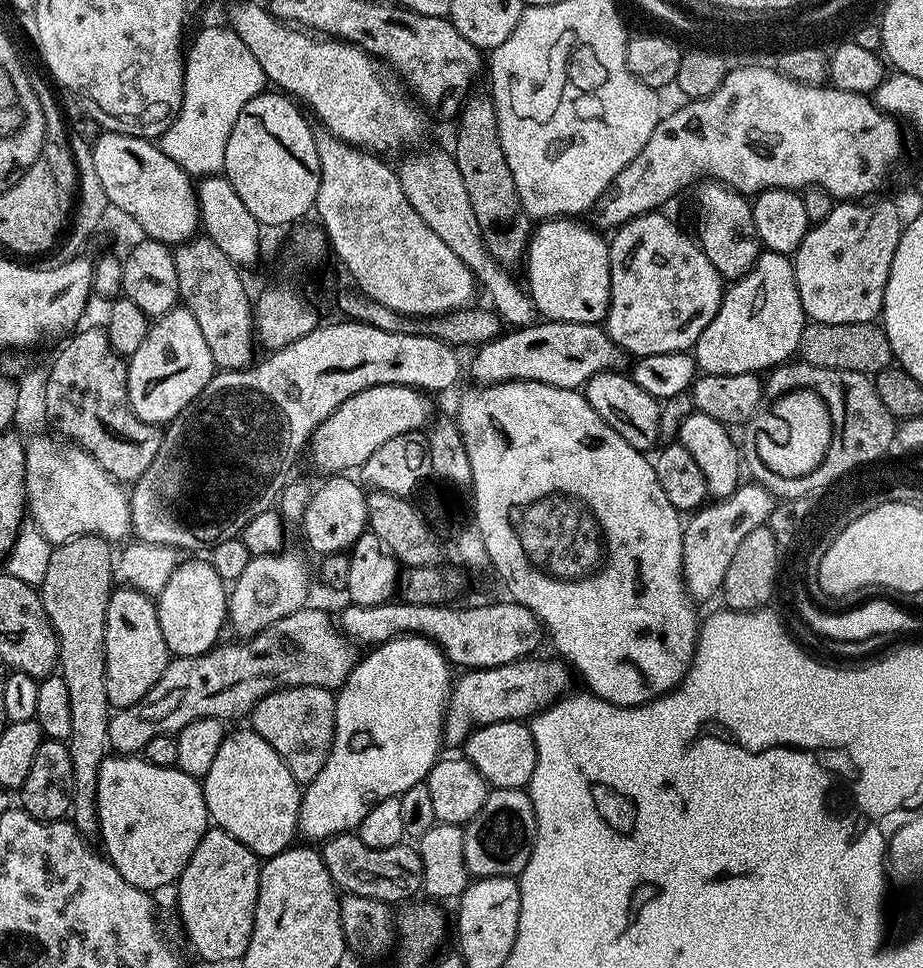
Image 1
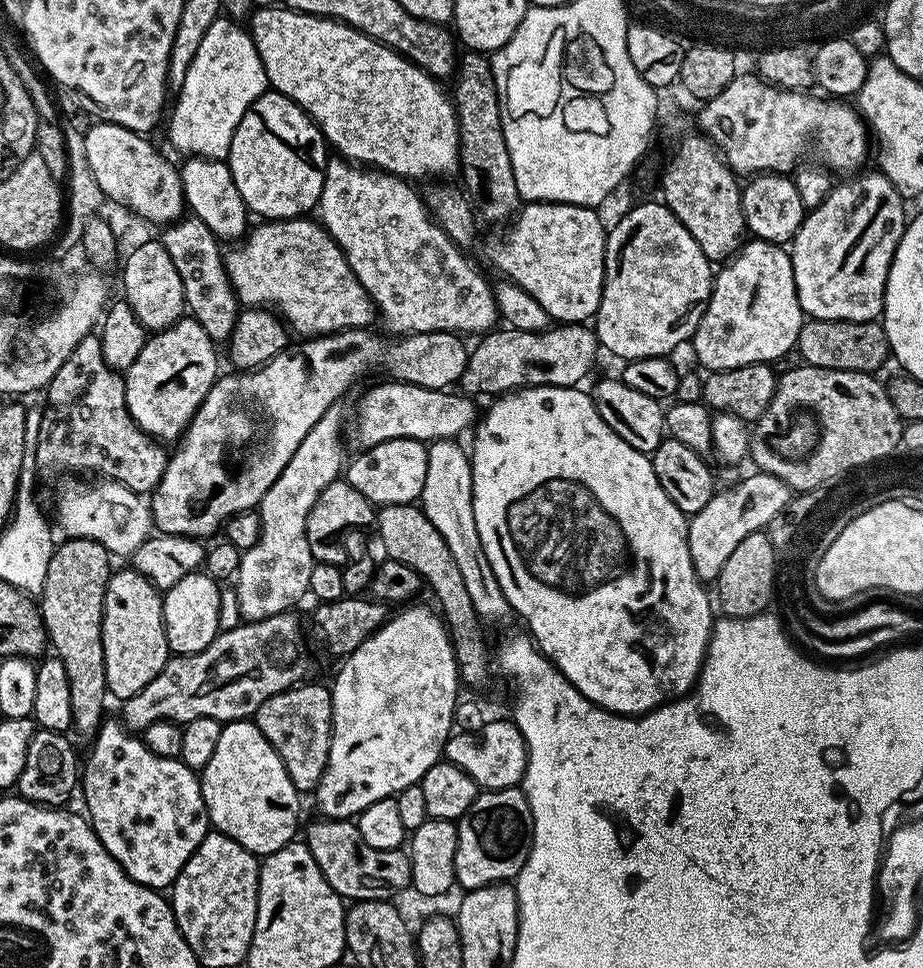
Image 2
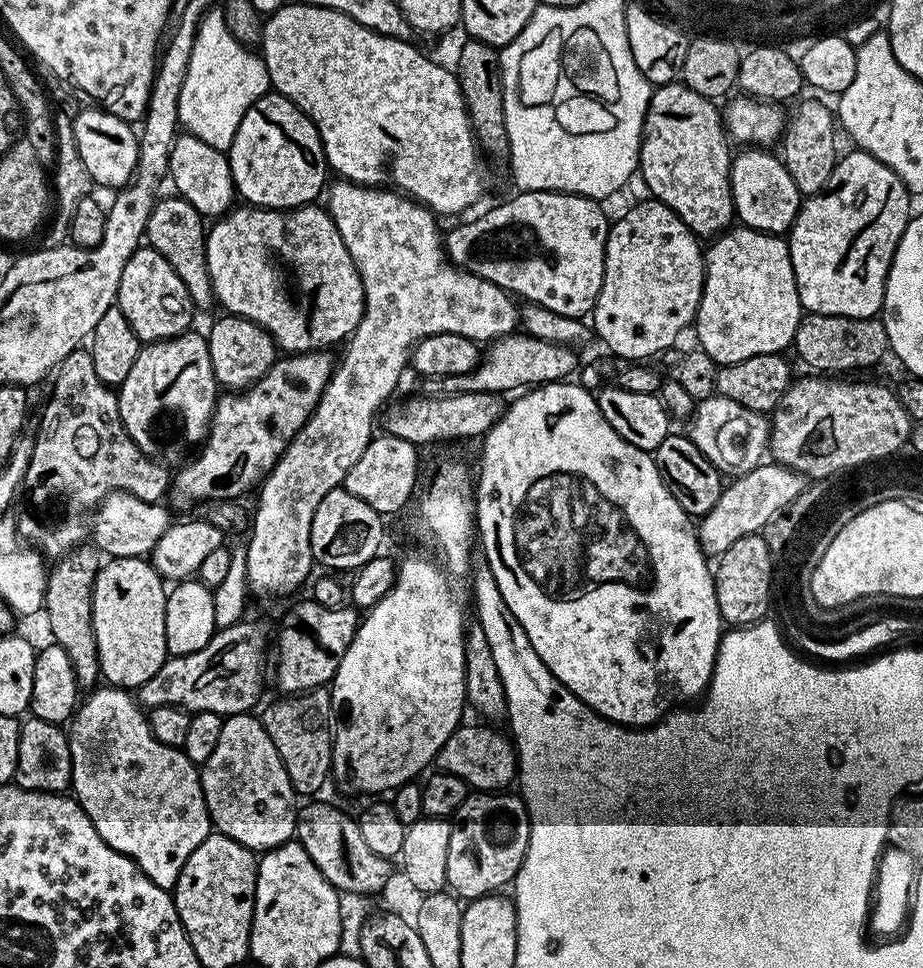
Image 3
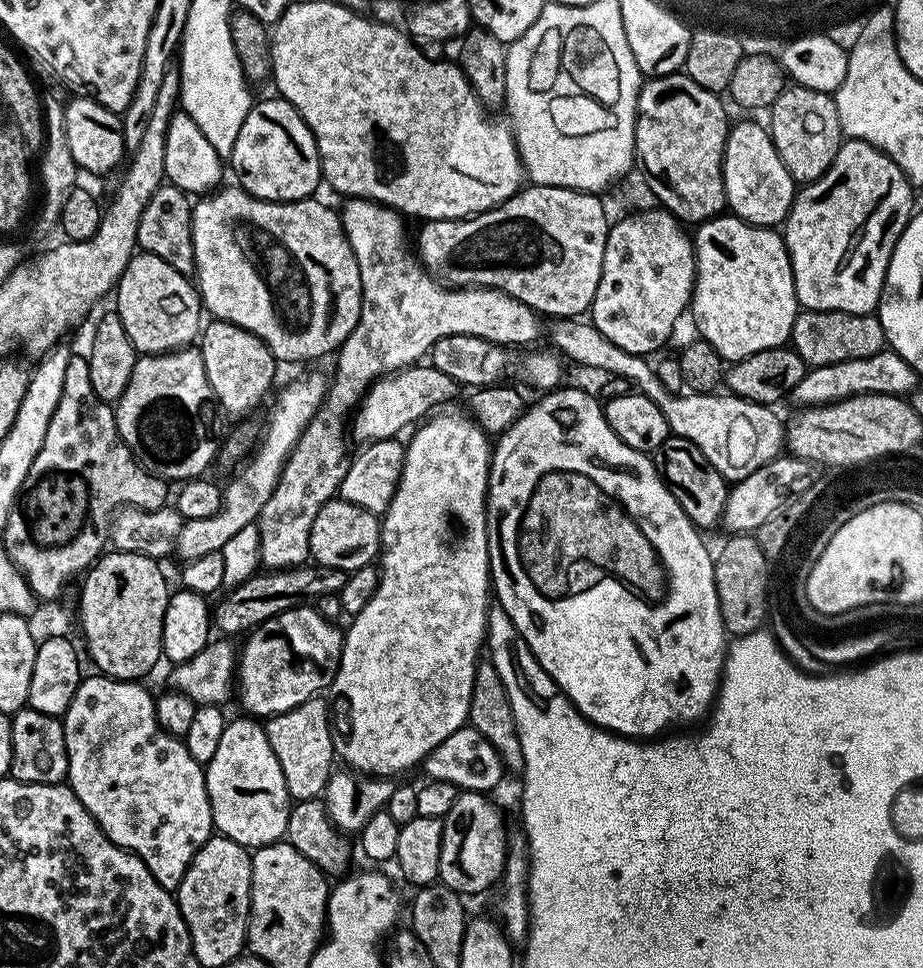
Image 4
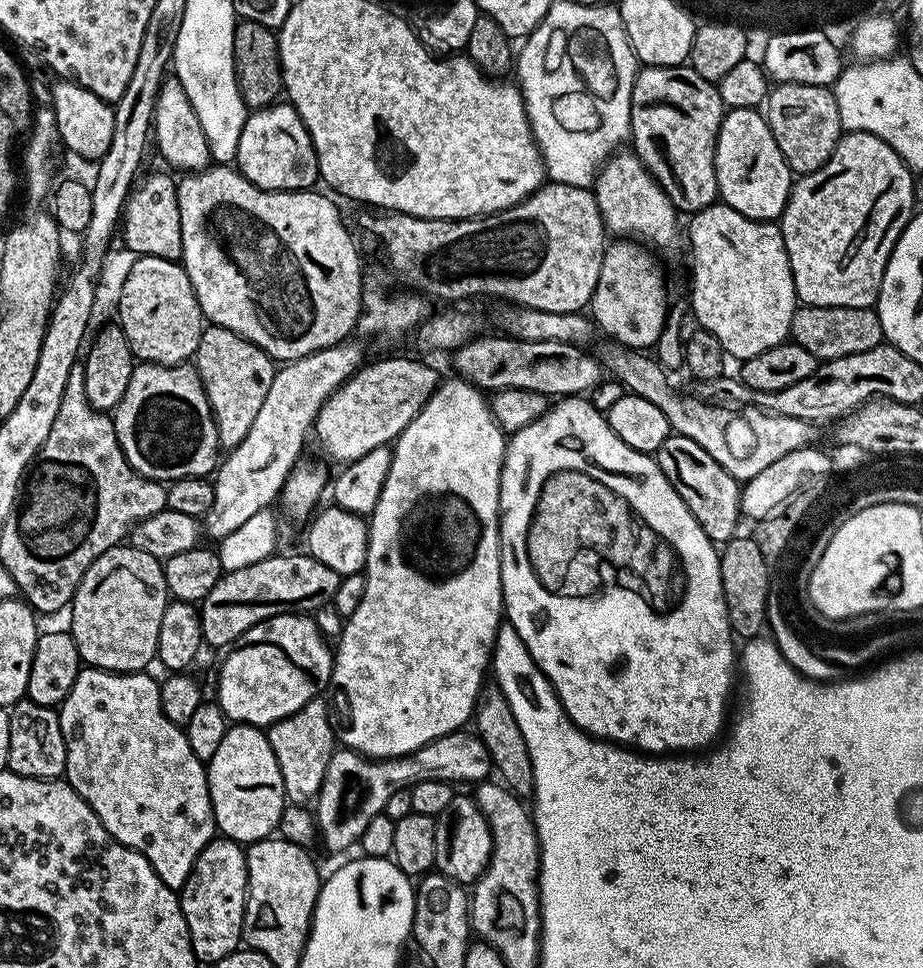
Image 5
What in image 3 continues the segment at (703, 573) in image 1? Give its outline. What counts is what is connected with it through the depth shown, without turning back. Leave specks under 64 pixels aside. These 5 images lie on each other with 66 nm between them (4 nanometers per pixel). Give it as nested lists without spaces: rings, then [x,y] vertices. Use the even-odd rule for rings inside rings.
[[[762,462],[745,476],[735,477],[732,484],[721,491],[714,510],[710,510],[702,517],[698,524],[701,550],[712,558],[719,558],[723,552],[730,550],[738,538],[755,536],[774,518],[774,514],[781,512],[787,504],[794,502],[798,494],[802,494],[806,487],[805,477],[793,470],[784,468],[775,462]]]

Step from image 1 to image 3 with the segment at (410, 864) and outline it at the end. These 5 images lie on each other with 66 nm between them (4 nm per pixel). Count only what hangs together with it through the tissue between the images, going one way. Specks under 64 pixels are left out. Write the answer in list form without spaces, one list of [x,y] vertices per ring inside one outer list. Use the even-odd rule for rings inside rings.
[[[320,798],[299,809],[296,813],[295,843],[300,844],[310,854],[314,866],[322,870],[322,874],[341,894],[353,892],[356,896],[368,896],[371,892],[380,894],[386,886],[386,880],[394,871],[394,864],[389,857],[374,854],[362,842],[362,830],[355,819],[352,820],[340,808],[332,804],[323,804]]]

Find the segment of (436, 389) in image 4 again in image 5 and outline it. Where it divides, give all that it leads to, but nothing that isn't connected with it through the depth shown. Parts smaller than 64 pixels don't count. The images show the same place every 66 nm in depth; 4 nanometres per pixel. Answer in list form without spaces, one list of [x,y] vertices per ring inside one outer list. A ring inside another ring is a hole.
[[[392,356],[389,360],[365,363],[320,407],[314,423],[314,440],[316,436],[329,461],[339,462],[351,462],[362,458],[362,454],[370,454],[370,450],[391,445],[414,422],[441,382],[442,376],[420,360]]]

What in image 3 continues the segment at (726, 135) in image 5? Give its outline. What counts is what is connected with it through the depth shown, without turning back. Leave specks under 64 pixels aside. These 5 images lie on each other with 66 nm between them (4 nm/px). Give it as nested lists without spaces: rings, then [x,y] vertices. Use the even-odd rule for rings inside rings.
[[[752,146],[740,150],[732,158],[732,197],[736,207],[735,219],[743,227],[759,232],[784,234],[791,229],[800,213],[802,197],[794,180],[787,172],[779,155],[771,156],[771,151]]]

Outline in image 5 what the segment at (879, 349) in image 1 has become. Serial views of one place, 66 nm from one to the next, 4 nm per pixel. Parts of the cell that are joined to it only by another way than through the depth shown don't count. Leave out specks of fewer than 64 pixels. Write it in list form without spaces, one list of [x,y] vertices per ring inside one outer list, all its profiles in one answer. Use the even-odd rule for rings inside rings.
[[[800,304],[792,315],[790,336],[795,344],[810,350],[817,362],[846,358],[846,354],[862,354],[862,350],[874,350],[874,346],[885,343],[880,313],[875,307]]]

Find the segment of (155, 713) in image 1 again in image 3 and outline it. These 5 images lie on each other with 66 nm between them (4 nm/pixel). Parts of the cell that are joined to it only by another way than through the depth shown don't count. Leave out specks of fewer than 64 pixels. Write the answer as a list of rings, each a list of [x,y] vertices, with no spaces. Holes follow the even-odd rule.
[[[239,622],[219,629],[194,654],[169,656],[162,670],[138,690],[138,700],[145,709],[173,704],[193,714],[209,712],[222,717],[251,713],[264,692],[264,647],[269,647],[270,632],[260,624]]]

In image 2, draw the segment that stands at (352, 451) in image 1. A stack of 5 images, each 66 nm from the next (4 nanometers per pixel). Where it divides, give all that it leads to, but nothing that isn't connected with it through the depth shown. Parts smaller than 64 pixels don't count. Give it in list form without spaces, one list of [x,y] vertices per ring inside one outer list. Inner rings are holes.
[[[387,382],[388,384],[376,384],[360,400],[356,408],[356,440],[361,449],[373,448],[382,442],[390,442],[394,438],[410,438],[411,440],[450,440],[459,437],[459,432],[464,432],[473,427],[478,420],[476,412],[477,402],[471,395],[457,394],[452,390],[439,388],[423,388],[417,384],[405,384],[403,382]]]

